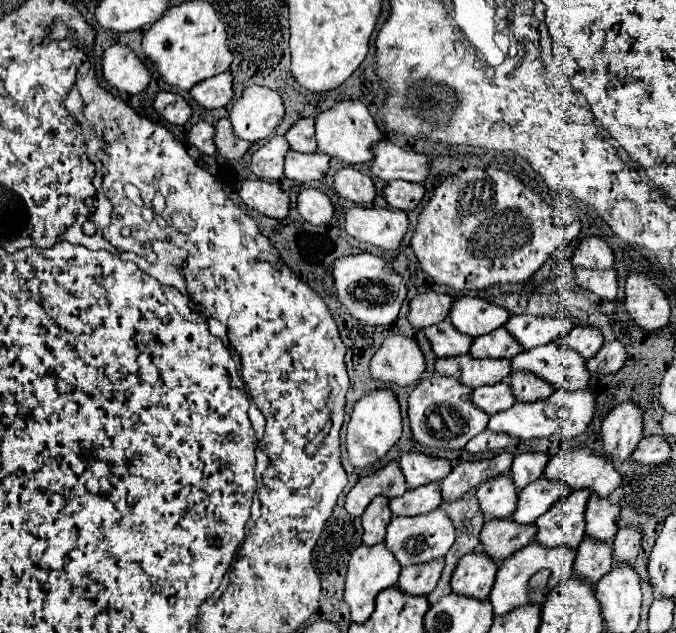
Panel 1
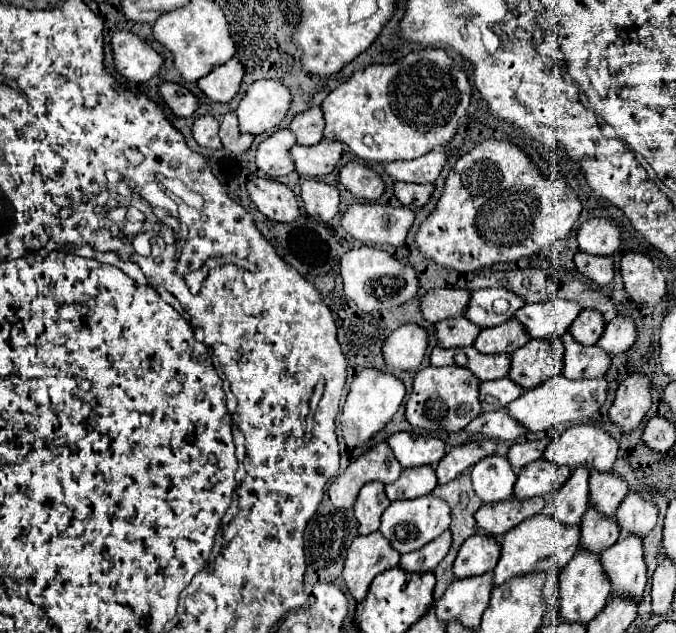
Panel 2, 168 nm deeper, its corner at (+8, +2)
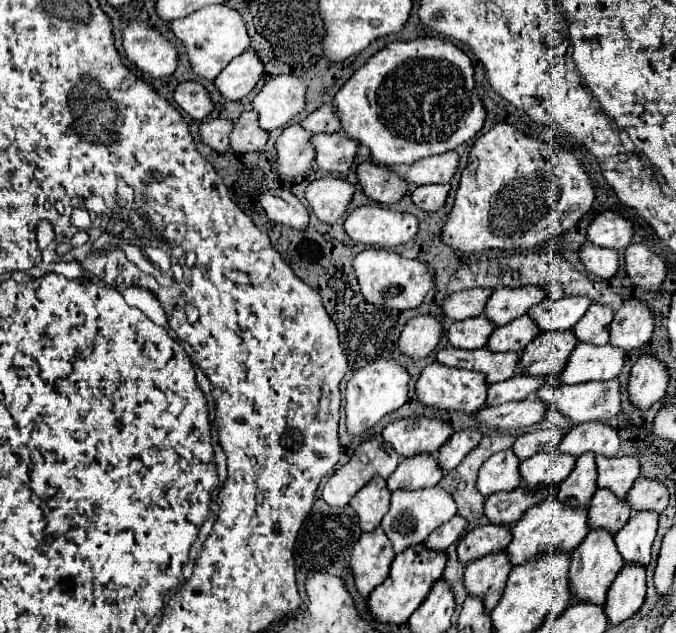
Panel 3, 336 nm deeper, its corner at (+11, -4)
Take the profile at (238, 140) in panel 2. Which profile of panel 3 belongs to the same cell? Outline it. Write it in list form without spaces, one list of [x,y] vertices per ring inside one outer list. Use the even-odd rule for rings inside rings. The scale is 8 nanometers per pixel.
[[[248,110],[234,124],[234,130],[230,134],[232,150],[236,150],[236,152],[262,150],[266,146],[266,142],[268,142],[268,134],[270,132],[264,132],[260,128],[256,112],[254,110]]]

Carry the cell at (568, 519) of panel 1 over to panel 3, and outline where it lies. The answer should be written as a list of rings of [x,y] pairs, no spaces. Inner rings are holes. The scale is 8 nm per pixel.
[[[592,452],[580,456],[576,460],[574,470],[570,472],[570,476],[560,484],[560,492],[558,498],[564,504],[572,504],[572,506],[588,506],[588,502],[592,500],[596,492],[596,462]]]

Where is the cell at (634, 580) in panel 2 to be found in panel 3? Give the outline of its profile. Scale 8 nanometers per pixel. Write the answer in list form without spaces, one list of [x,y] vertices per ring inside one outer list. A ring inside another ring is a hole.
[[[650,510],[634,512],[632,518],[620,528],[616,534],[616,546],[624,558],[624,562],[650,562],[652,542],[658,530],[658,514]]]

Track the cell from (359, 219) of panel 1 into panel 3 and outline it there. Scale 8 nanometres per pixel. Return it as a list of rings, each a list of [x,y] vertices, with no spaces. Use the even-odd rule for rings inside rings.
[[[378,204],[358,206],[344,222],[346,234],[360,244],[376,248],[394,248],[412,240],[418,232],[418,218],[406,212],[394,212]]]

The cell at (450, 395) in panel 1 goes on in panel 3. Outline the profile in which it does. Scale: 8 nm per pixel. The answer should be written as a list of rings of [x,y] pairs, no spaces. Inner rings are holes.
[[[434,362],[426,366],[416,382],[416,396],[418,402],[442,410],[464,410],[468,414],[478,412],[484,402],[486,402],[486,376],[482,372],[472,372],[472,370],[460,370],[460,368],[450,368],[440,362]]]

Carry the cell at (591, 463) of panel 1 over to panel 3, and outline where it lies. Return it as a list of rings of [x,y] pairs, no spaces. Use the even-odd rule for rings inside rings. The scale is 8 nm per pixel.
[[[584,422],[580,426],[574,426],[560,442],[560,452],[582,456],[584,452],[604,454],[604,456],[616,456],[620,446],[620,438],[616,428],[604,424],[604,422]]]

